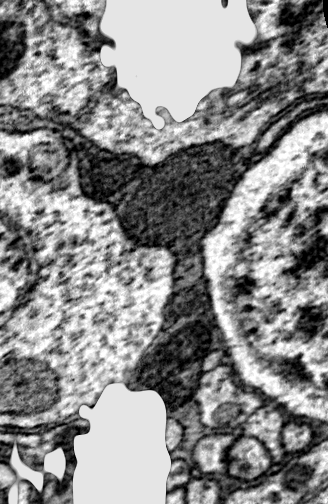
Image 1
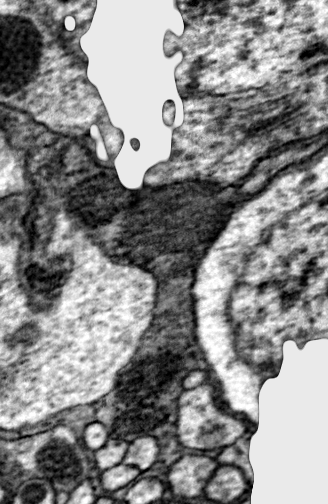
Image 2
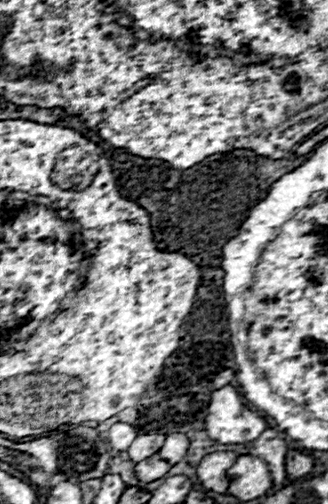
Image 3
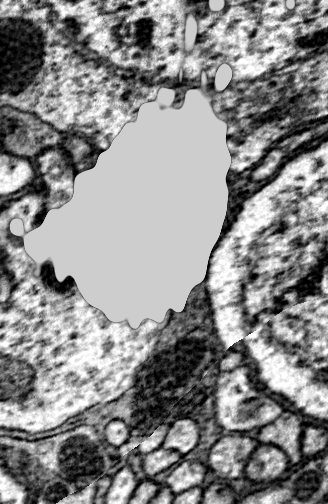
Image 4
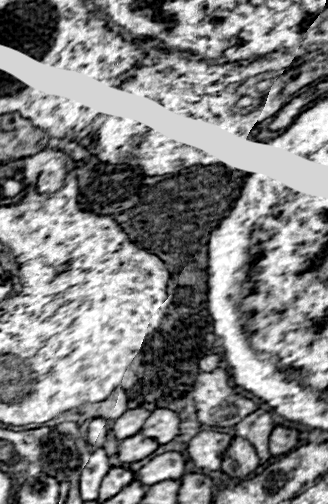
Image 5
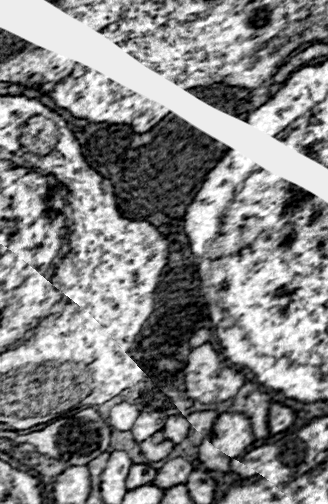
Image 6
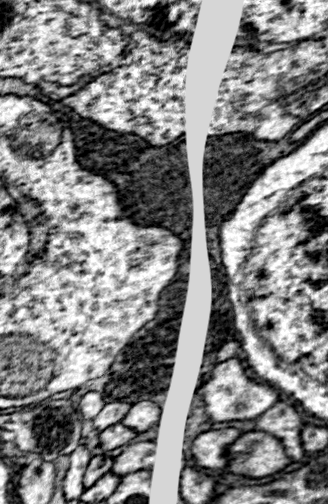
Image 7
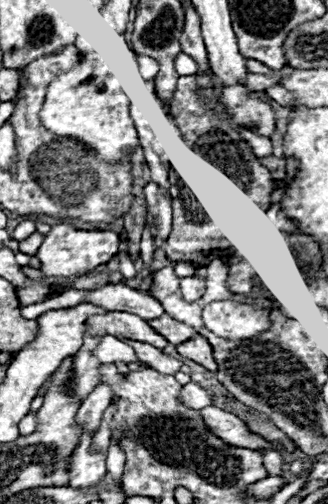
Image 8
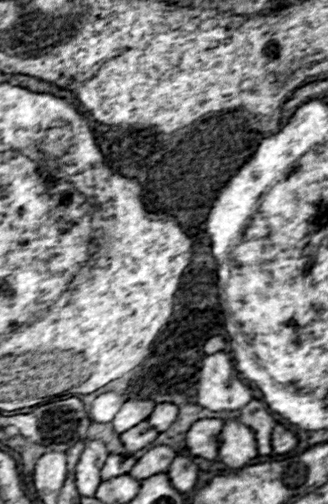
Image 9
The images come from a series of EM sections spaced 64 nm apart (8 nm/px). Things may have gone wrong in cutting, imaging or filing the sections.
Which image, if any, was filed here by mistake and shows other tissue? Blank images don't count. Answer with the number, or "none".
8

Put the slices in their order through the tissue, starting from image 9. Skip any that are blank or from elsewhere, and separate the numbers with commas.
9, 6, 3, 7, 1, 5, 4, 2

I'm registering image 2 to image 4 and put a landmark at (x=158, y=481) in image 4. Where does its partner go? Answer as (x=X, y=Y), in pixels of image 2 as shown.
(x=116, y=496)

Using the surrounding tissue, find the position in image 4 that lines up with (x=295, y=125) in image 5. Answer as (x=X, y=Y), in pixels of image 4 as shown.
(x=281, y=169)

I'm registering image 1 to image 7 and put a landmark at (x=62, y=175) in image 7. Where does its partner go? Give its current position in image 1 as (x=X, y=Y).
(x=73, y=199)

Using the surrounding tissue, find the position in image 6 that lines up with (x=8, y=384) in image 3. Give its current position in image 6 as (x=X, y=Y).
(x=7, y=374)

